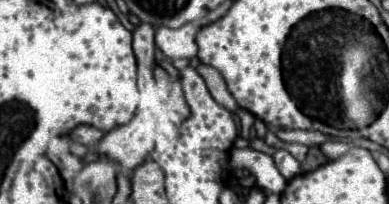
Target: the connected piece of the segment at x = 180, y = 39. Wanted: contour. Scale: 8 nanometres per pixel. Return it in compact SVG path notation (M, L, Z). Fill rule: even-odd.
M186 23L178 29L170 29L170 27L158 27L156 29L156 47L168 57L168 59L192 59L198 53L196 47L196 33L198 27L192 23Z

